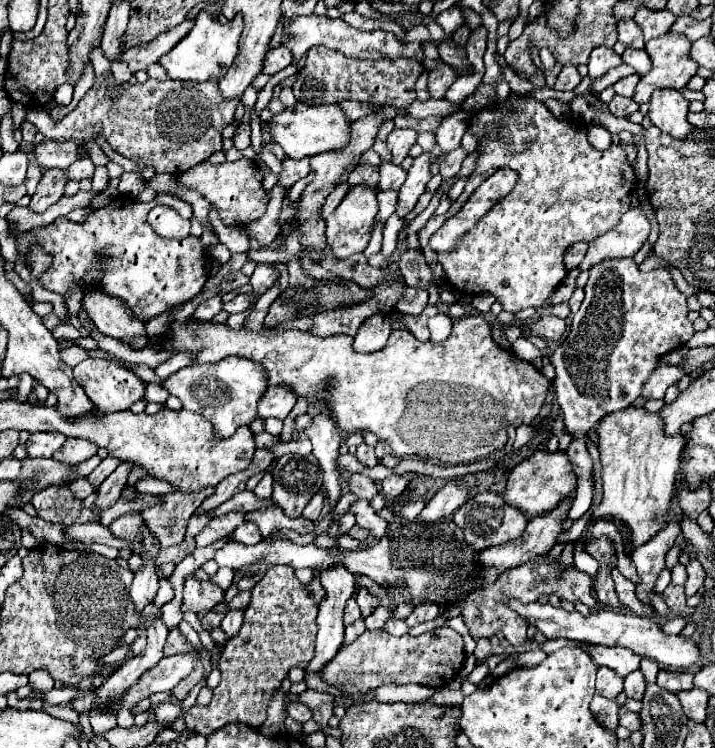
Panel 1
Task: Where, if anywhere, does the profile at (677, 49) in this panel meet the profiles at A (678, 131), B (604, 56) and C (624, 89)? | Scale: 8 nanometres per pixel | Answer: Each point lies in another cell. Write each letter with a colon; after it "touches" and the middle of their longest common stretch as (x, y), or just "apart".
A: touches (663, 88)
B: apart
C: touches (635, 87)

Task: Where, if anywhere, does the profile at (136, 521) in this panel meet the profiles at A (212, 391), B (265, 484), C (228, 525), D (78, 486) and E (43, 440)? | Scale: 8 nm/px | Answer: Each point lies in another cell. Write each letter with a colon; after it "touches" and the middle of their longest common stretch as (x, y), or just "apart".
A: apart
B: apart
C: apart
D: apart
E: apart

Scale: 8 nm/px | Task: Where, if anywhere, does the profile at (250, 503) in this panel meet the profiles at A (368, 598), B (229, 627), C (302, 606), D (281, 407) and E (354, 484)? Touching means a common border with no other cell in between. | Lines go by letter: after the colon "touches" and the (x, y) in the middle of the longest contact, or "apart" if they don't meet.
A: apart
B: apart
C: apart
D: apart
E: apart

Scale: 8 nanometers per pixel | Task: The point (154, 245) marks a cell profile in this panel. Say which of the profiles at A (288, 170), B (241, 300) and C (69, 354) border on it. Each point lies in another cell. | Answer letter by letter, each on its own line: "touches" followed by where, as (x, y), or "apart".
A: apart
B: apart
C: apart

